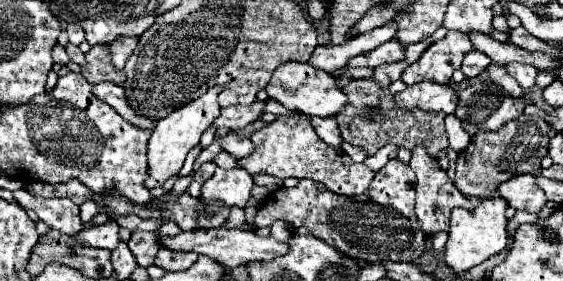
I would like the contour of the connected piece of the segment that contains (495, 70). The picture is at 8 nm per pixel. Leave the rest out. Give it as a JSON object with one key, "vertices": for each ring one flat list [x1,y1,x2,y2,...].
{"vertices":[[492,62,484,72,488,74,488,78,490,78,494,84,498,84,500,88,504,88,511,96,520,97,524,94,518,82,506,72,506,66,500,66,500,64,494,64,494,62]]}

